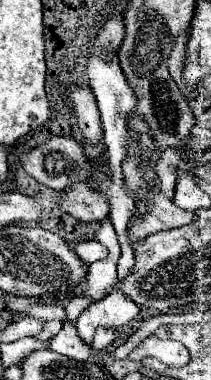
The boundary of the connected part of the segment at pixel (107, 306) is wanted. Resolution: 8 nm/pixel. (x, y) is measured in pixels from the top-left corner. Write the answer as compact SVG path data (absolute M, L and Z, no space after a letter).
M120 291L120 295L112 293L106 299L92 303L88 309L82 311L82 315L78 317L78 333L80 339L84 339L84 343L88 343L88 347L92 347L94 343L94 333L98 327L114 327L120 329L126 323L130 323L132 319L136 319L140 313L140 307L130 305L130 299Z

